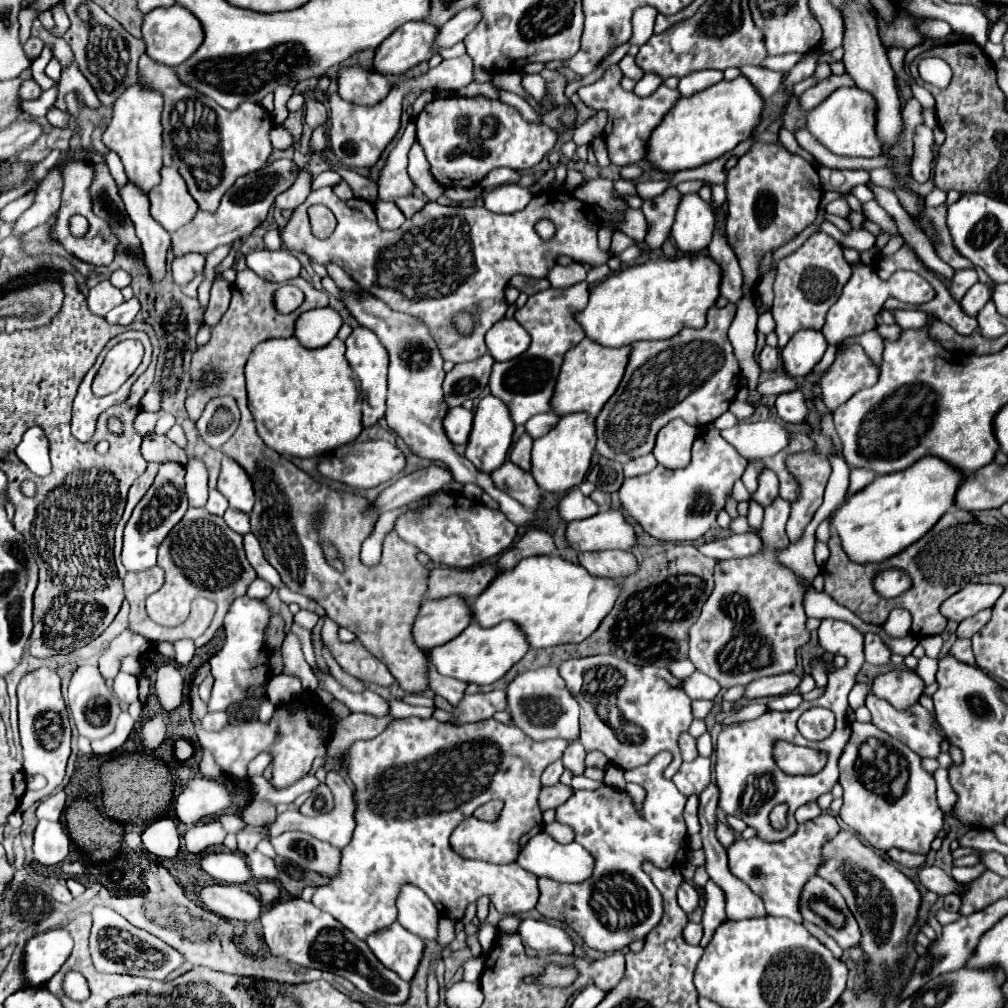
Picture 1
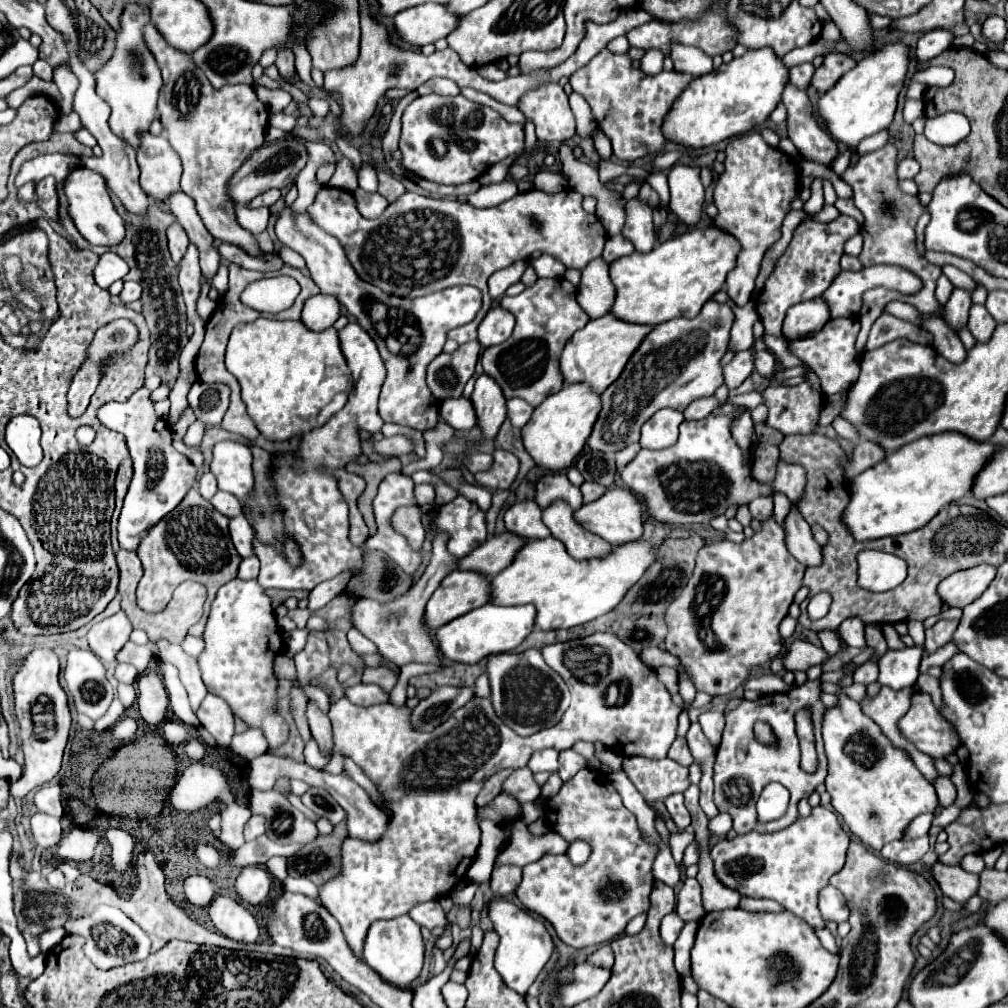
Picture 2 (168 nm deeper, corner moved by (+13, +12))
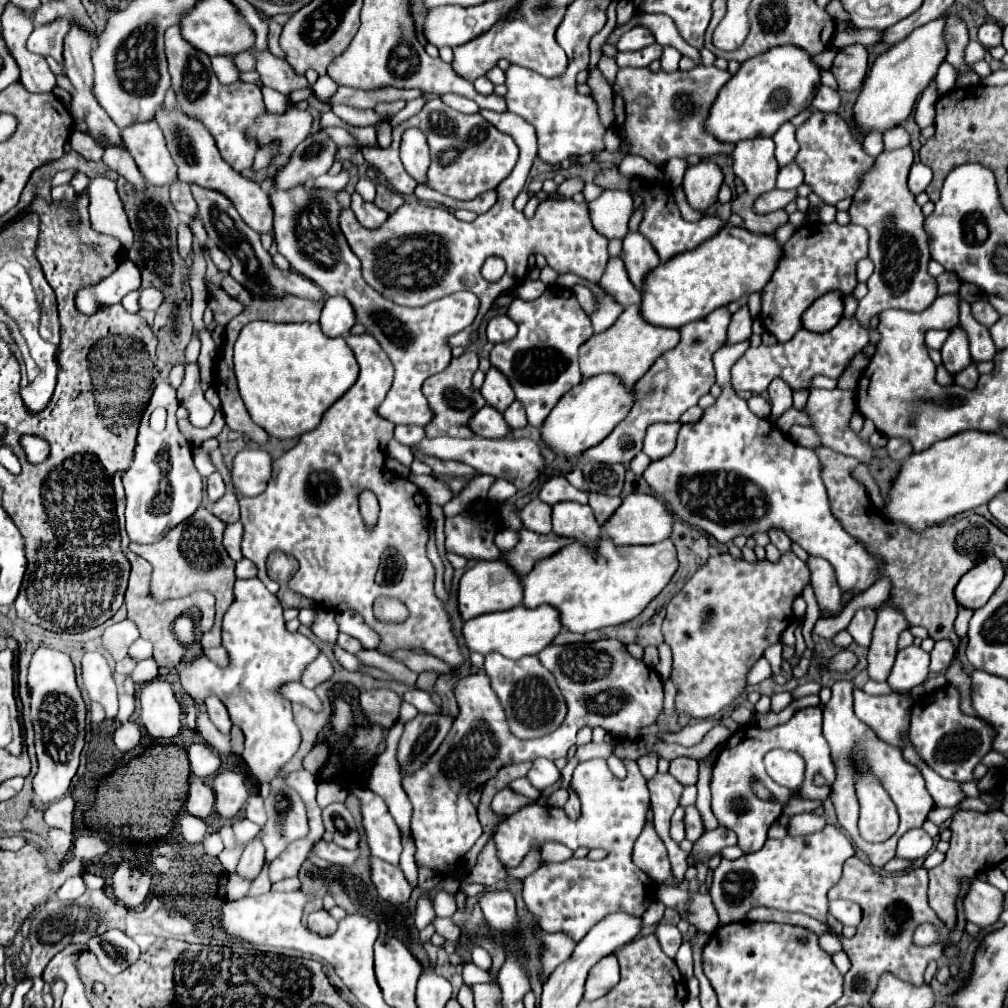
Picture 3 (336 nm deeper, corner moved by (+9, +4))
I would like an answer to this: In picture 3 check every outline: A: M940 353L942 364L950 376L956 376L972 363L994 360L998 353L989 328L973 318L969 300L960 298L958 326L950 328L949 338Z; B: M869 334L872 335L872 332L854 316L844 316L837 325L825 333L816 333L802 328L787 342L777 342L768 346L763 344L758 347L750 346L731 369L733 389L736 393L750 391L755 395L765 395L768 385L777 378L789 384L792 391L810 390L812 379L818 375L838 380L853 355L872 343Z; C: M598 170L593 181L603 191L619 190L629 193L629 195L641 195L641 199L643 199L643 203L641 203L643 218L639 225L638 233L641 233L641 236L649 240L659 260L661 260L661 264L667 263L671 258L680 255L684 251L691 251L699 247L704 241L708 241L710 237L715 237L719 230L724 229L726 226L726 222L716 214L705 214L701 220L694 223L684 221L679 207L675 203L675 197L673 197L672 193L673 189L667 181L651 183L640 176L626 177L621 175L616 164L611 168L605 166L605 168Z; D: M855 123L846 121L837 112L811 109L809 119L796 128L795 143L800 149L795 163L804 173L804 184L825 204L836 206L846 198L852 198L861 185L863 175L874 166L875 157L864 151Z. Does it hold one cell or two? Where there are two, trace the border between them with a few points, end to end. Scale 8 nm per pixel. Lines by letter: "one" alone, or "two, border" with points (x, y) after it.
A: two, border (958, 326), (966, 333), (970, 359), (973, 362)
B: one
C: one
D: one

